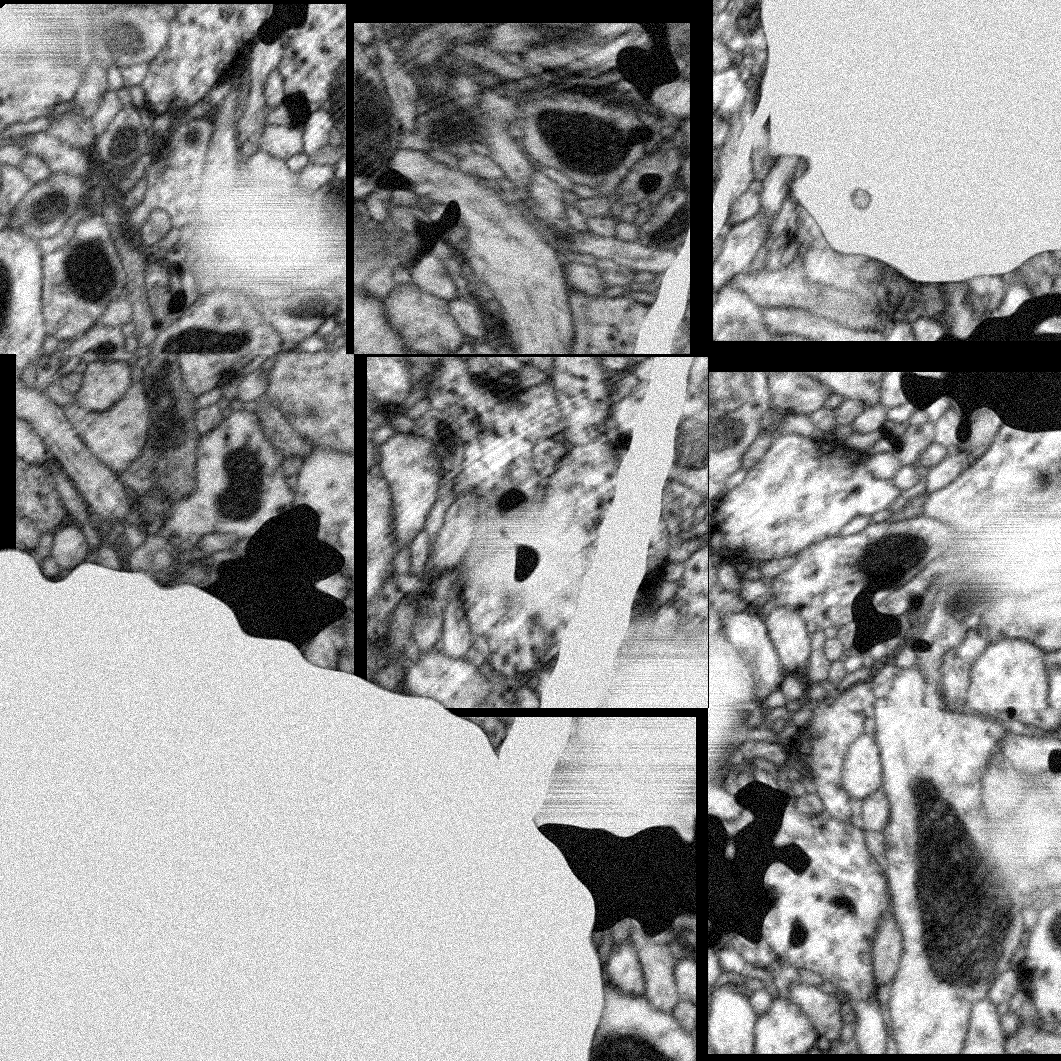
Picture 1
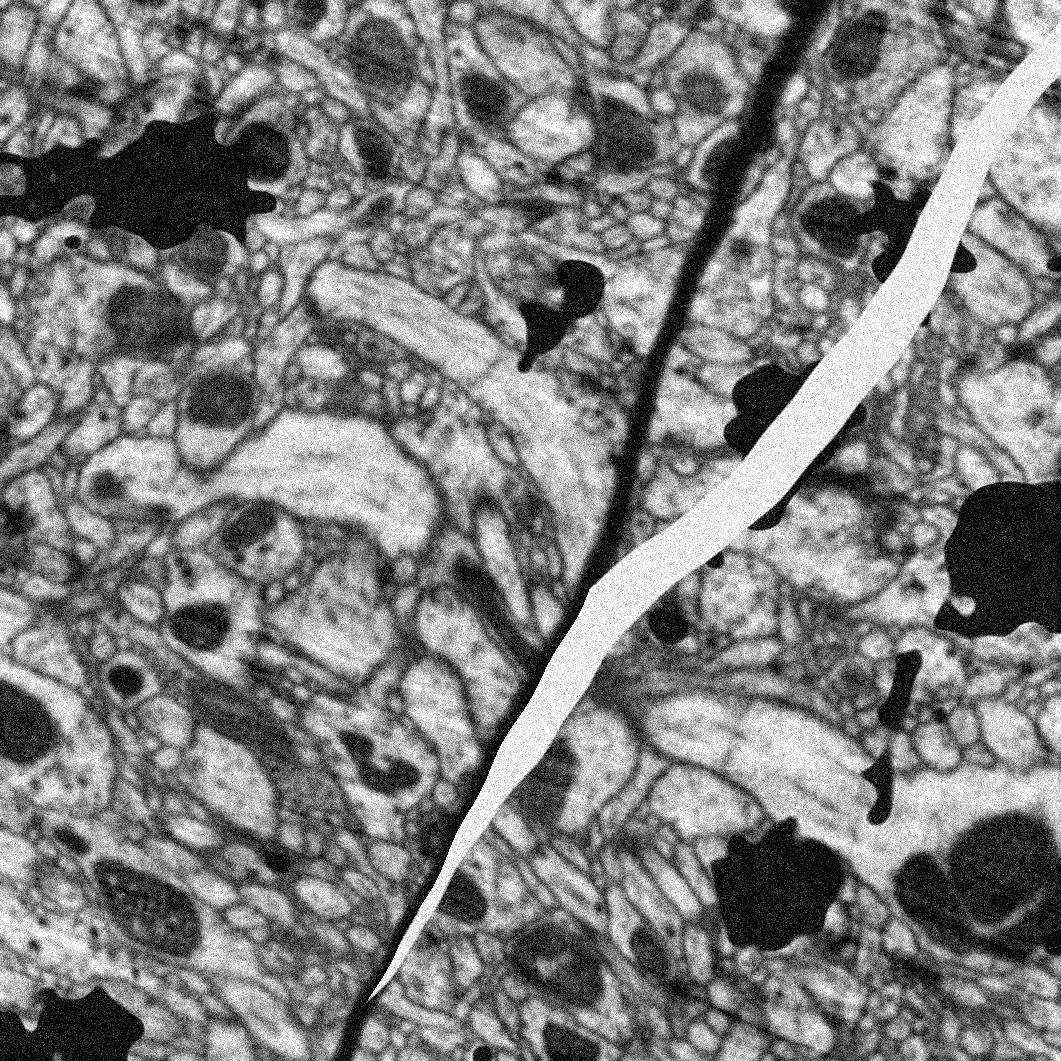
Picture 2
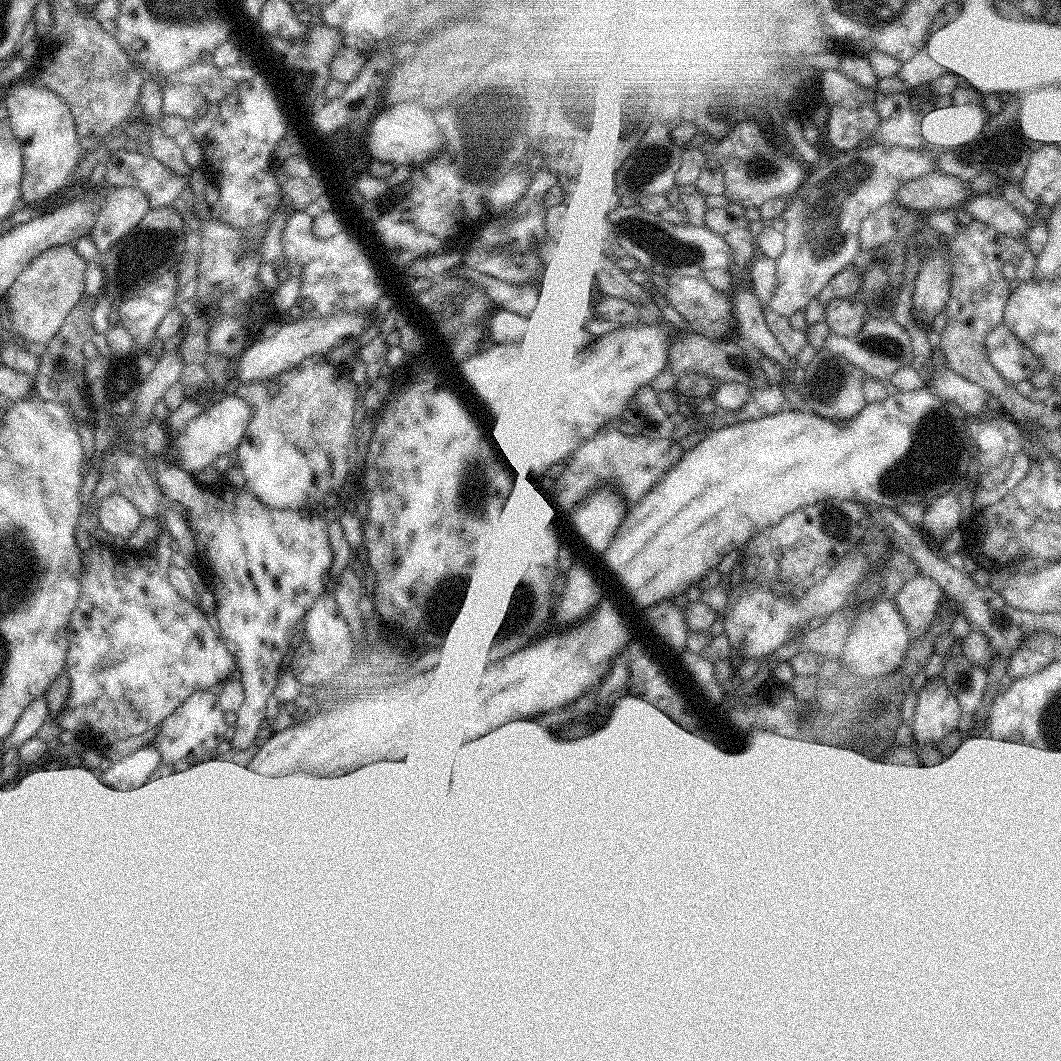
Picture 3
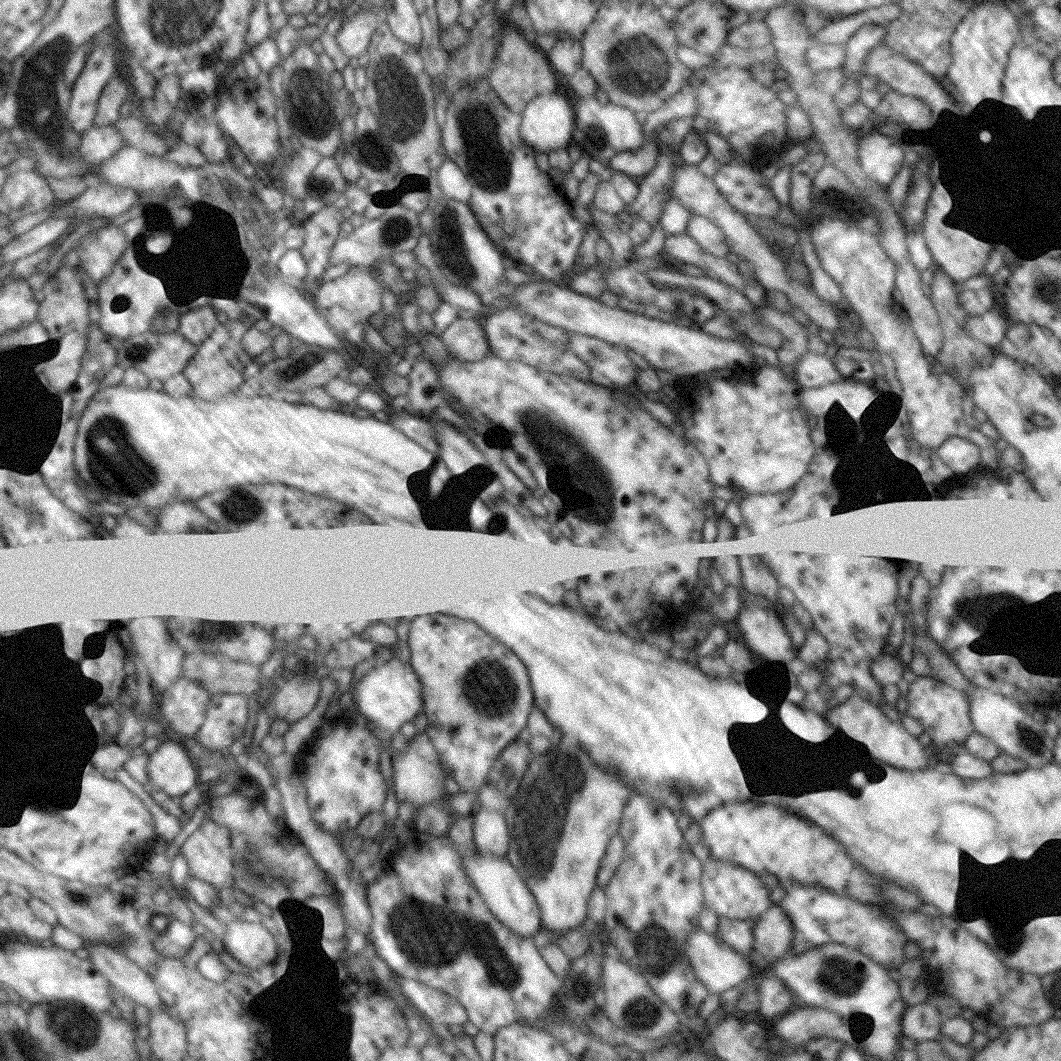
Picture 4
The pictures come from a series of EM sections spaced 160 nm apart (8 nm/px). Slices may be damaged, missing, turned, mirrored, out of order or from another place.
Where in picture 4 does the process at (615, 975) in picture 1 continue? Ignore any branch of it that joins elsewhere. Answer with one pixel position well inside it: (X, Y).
(860, 720)

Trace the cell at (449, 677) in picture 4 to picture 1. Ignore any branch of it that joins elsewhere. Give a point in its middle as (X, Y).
(410, 463)

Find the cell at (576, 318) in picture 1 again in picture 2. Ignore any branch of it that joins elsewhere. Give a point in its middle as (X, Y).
(443, 264)

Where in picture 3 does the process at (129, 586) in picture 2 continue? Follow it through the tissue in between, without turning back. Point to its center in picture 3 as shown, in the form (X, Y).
(915, 603)

